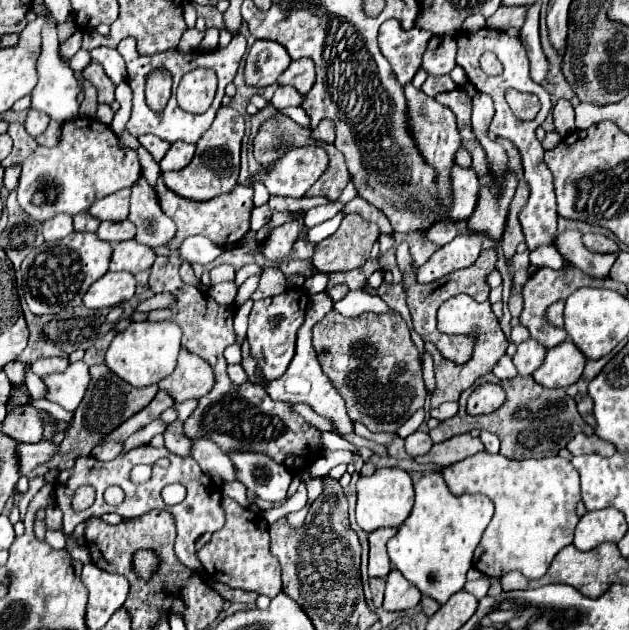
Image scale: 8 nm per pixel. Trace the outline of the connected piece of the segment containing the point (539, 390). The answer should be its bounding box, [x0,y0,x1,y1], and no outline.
[430,374,592,460]

